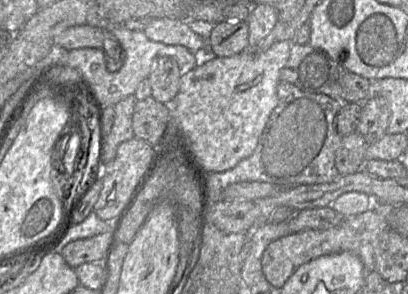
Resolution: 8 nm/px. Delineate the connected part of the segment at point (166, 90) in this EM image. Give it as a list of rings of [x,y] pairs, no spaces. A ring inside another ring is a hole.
[[[170,57],[155,59],[147,80],[152,89],[152,97],[170,105],[179,91],[182,71],[176,60]]]

